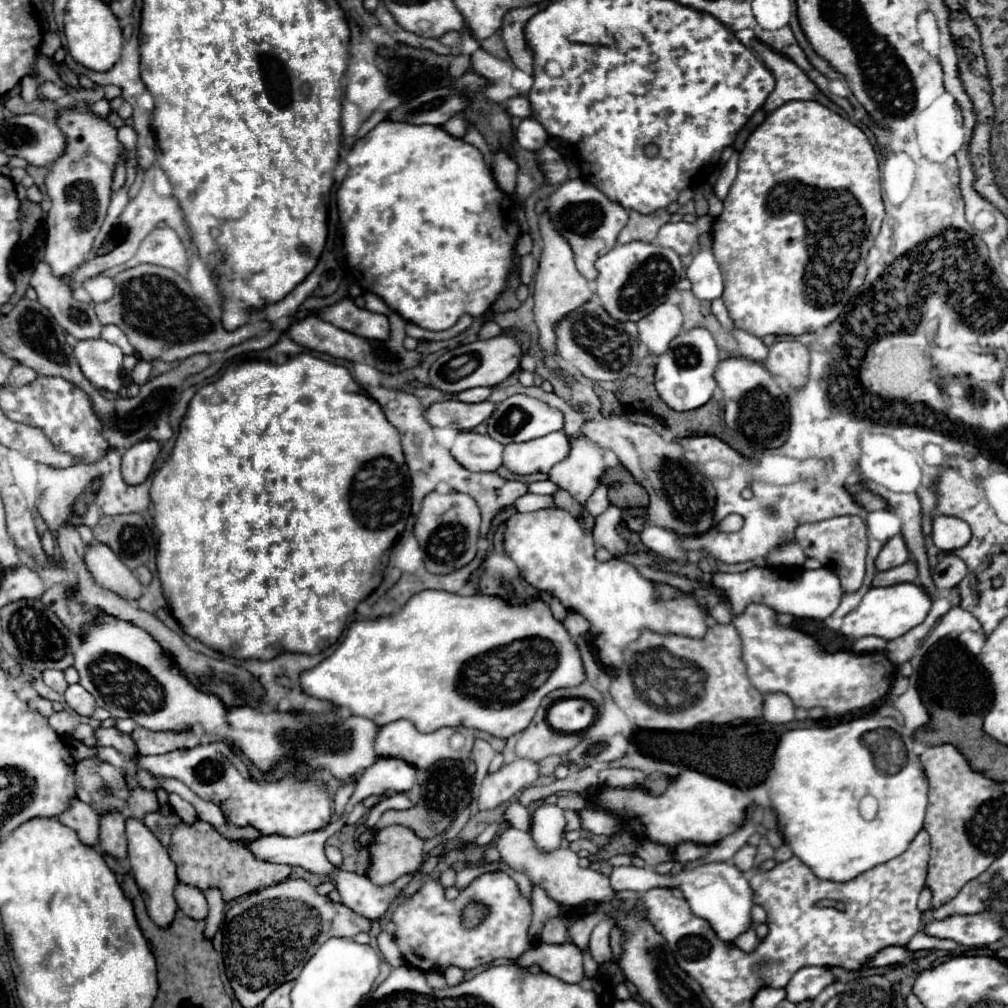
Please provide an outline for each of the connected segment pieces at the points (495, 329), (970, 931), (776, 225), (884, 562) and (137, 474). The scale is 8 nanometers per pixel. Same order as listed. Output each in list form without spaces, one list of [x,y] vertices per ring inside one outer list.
[[[487,321],[487,323],[483,323],[483,327],[479,329],[477,337],[479,337],[479,339],[489,339],[489,337],[499,335],[499,333],[501,333],[501,327],[499,327],[495,321]]]
[[[975,913],[975,915],[949,915],[945,919],[933,919],[925,925],[925,933],[931,937],[953,939],[967,947],[991,945],[1001,939],[1003,931],[997,927],[993,917]]]
[[[793,101],[785,103],[773,113],[767,115],[767,119],[751,133],[751,137],[745,143],[745,149],[739,157],[739,173],[729,189],[729,195],[723,201],[725,209],[713,223],[713,253],[721,267],[725,291],[723,301],[735,321],[737,329],[749,331],[751,335],[765,337],[765,335],[803,335],[809,331],[817,331],[819,327],[825,327],[837,319],[837,315],[845,309],[845,297],[851,299],[853,293],[863,285],[865,281],[865,257],[871,249],[881,221],[885,217],[883,201],[881,201],[881,185],[879,185],[879,163],[875,149],[869,141],[869,137],[849,119],[843,119],[839,113],[827,109],[825,105],[817,101]]]
[[[895,535],[885,543],[881,555],[877,557],[877,571],[897,567],[897,565],[905,563],[907,559],[909,559],[909,549],[907,549],[905,539],[901,535]]]
[[[143,439],[143,441],[135,443],[133,447],[129,447],[125,451],[123,463],[121,463],[123,479],[129,485],[143,483],[149,477],[159,451],[161,451],[161,445],[155,439]]]

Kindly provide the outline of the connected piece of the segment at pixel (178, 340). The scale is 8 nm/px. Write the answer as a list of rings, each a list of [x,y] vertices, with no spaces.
[[[137,265],[121,271],[115,277],[113,299],[95,305],[95,313],[101,325],[119,325],[137,355],[147,361],[183,361],[195,353],[227,351],[271,329],[271,323],[259,315],[235,331],[225,331],[221,319],[213,319],[211,309],[191,291],[189,283],[179,273],[159,265]]]

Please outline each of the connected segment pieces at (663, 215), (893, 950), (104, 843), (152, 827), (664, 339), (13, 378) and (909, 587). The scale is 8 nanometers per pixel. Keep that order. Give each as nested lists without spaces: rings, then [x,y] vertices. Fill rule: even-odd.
[[[659,209],[655,213],[639,213],[639,211],[629,211],[629,221],[623,227],[621,235],[619,235],[619,243],[629,243],[629,241],[645,241],[645,243],[653,243],[657,237],[657,231],[661,229],[661,225],[669,223],[671,213],[667,209]]]
[[[887,947],[885,951],[877,953],[875,959],[869,963],[869,967],[887,967],[887,965],[905,965],[909,963],[913,953],[905,951],[903,947]]]
[[[107,811],[99,815],[101,849],[117,859],[127,857],[127,833],[125,833],[127,817],[121,811]]]
[[[149,813],[149,815],[145,815],[145,819],[143,819],[143,823],[149,827],[149,831],[167,847],[169,843],[171,843],[171,831],[173,831],[173,827],[175,827],[175,823],[179,823],[179,817],[177,815],[169,815],[169,817],[165,817],[165,815],[161,815],[161,813]]]
[[[661,303],[655,311],[645,315],[639,323],[639,339],[649,347],[651,353],[661,355],[665,347],[679,335],[683,327],[681,309],[673,303]]]
[[[21,365],[21,367],[15,367],[15,369],[11,371],[11,375],[9,375],[9,385],[13,385],[13,387],[23,387],[23,385],[29,385],[35,377],[37,377],[37,373],[35,373],[33,369]]]
[[[899,583],[891,587],[871,587],[869,593],[863,597],[859,607],[843,619],[841,633],[845,637],[865,637],[877,635],[887,641],[897,639],[917,627],[931,609],[931,595],[919,583]]]

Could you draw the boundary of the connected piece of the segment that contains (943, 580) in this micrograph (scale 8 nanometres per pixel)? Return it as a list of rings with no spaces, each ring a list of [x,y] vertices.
[[[947,553],[939,559],[937,567],[933,569],[935,587],[955,587],[967,575],[967,565],[955,553]]]

